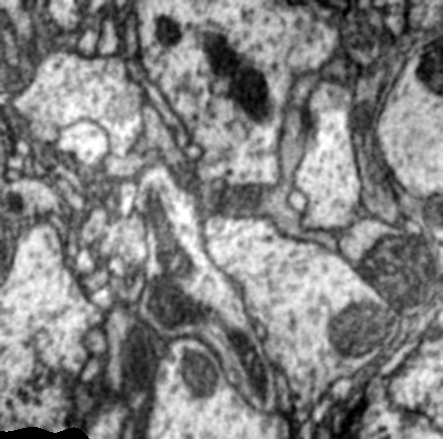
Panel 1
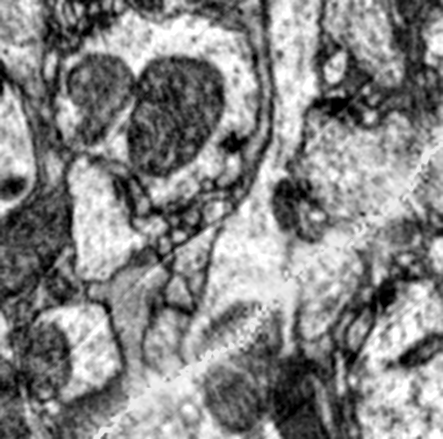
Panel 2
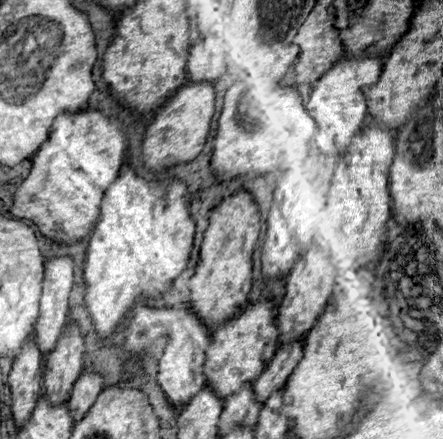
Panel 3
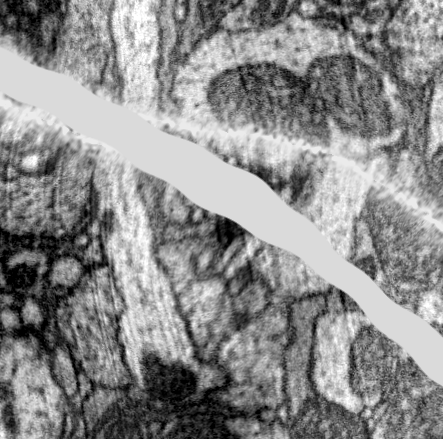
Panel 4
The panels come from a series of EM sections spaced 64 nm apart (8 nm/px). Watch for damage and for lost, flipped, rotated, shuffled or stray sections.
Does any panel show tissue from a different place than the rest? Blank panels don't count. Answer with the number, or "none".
3

